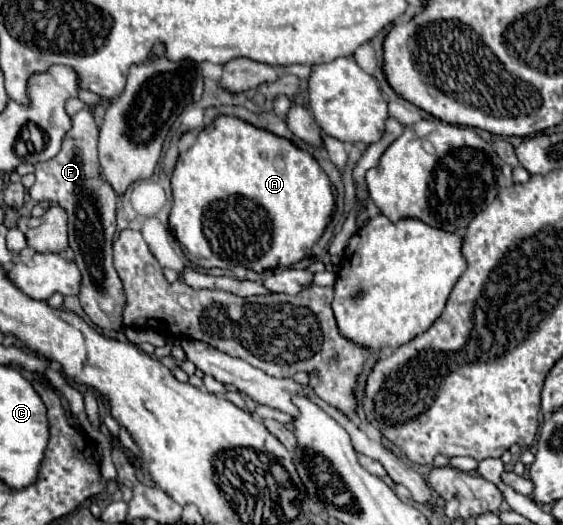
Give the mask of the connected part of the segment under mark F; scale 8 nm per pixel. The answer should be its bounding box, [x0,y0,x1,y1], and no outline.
[29,109,125,331]

